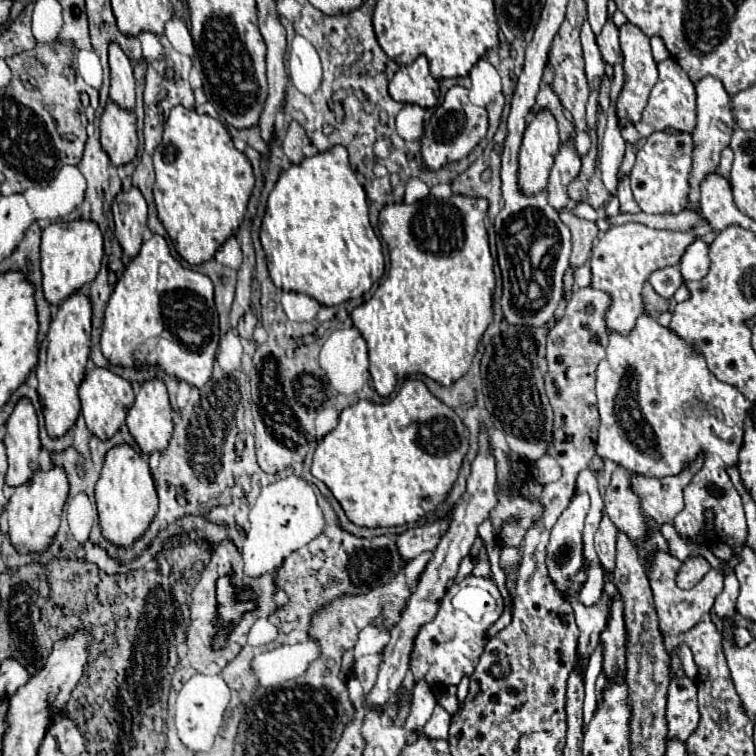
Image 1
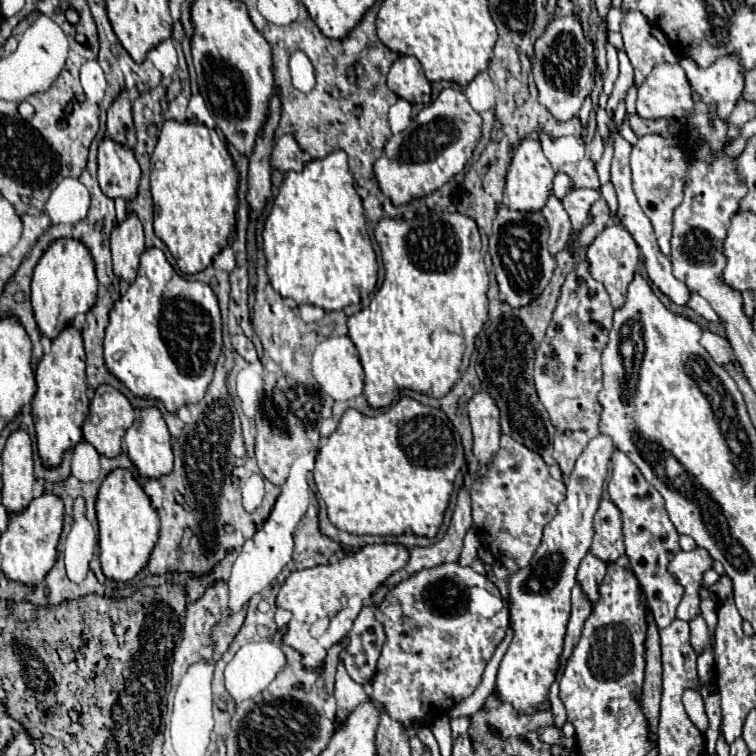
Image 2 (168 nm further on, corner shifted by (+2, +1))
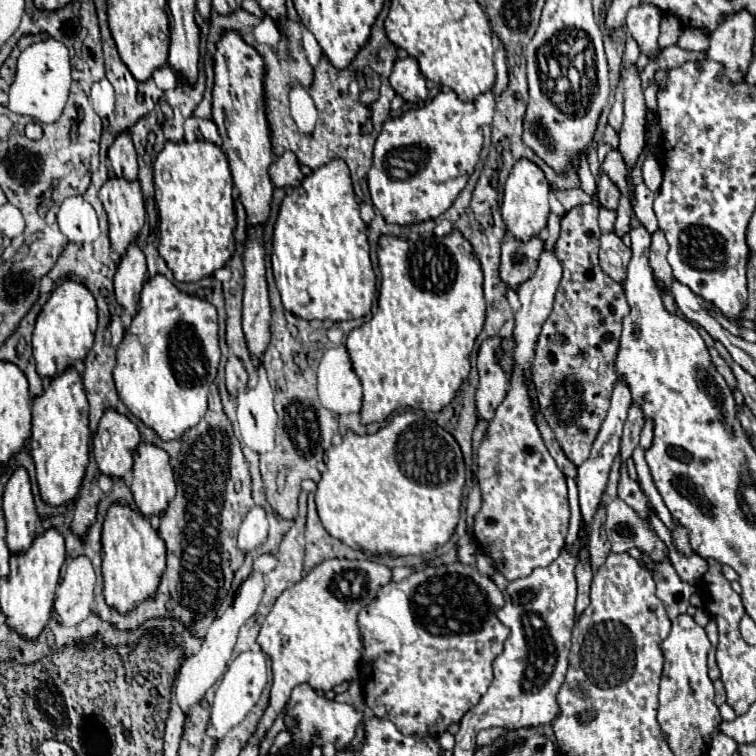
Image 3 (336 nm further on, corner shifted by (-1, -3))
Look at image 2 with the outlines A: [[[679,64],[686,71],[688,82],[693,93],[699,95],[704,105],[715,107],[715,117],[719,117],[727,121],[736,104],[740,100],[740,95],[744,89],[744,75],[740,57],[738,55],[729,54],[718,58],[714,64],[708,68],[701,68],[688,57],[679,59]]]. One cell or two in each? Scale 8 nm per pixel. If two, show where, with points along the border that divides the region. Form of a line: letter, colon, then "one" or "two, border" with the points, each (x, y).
A: one

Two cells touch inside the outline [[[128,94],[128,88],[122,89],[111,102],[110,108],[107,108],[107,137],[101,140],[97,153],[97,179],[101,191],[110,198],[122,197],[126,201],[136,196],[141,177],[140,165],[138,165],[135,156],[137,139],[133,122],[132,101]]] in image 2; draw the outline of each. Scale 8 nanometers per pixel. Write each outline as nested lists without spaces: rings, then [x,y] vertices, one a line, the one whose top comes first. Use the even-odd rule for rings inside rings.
[[[128,88],[122,89],[111,102],[110,108],[107,108],[106,135],[116,143],[135,149],[137,139],[133,122],[132,101],[130,101],[128,94]]]
[[[110,137],[101,140],[98,146],[97,179],[104,195],[117,199],[134,198],[141,177],[135,149],[116,143]]]

